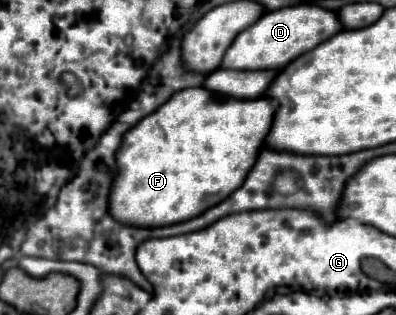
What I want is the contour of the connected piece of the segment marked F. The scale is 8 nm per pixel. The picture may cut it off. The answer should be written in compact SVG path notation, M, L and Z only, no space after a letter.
M202 86L184 88L184 90L176 92L164 106L160 106L148 118L138 122L132 130L128 130L128 134L124 134L120 154L116 154L116 186L112 186L112 214L116 214L116 218L124 218L124 222L136 222L136 226L166 226L166 224L178 224L178 222L186 222L194 216L200 216L208 208L226 200L232 194L232 190L236 190L236 186L240 186L240 182L244 182L246 174L254 166L258 152L264 146L264 140L272 126L274 110L276 110L276 104L270 98L252 98L252 100L250 98L228 98L228 96L218 96L214 92L210 94Z

